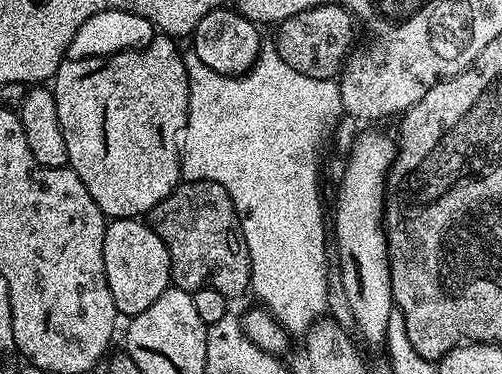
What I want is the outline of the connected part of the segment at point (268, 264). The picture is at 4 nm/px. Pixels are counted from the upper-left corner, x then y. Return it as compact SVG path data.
M262 47L257 55L257 61L243 76L224 76L211 70L211 66L205 65L191 50L184 53L185 69L189 79L189 117L185 120L185 131L181 133L181 180L210 180L219 182L223 190L231 198L233 205L237 207L243 221L243 238L247 242L247 250L251 258L251 278L249 286L252 295L257 295L263 308L270 313L289 333L305 334L314 323L326 315L327 304L327 212L325 216L325 204L321 201L321 143L337 128L337 123L343 120L345 107L341 97L341 86L336 79L320 80L319 78L307 78L307 74L299 74L281 55L276 47Z

